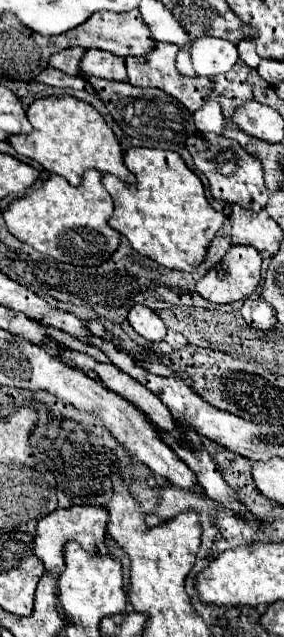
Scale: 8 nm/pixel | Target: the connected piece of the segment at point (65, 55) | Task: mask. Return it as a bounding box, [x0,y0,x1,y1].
[49,48,85,74]

